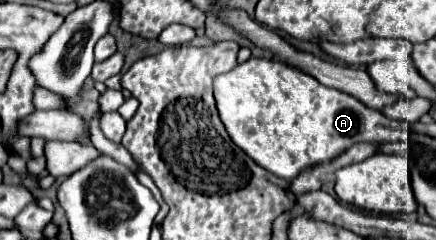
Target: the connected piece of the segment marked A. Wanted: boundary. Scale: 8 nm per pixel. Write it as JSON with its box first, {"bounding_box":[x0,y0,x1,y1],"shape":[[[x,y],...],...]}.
{"bounding_box":[214,57,411,179],"shape":[[[250,57],[248,61],[236,65],[232,71],[218,75],[214,79],[214,99],[230,139],[260,167],[282,179],[294,179],[302,169],[324,163],[354,143],[408,142],[411,136],[408,122],[388,119],[380,111],[372,111],[360,103],[356,97],[334,87],[326,87],[312,75],[278,59]]]}

